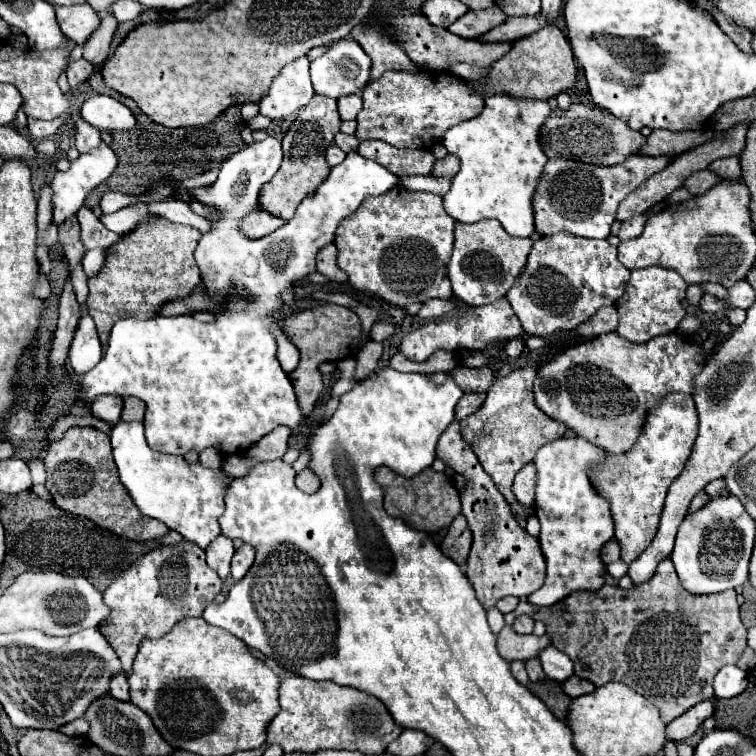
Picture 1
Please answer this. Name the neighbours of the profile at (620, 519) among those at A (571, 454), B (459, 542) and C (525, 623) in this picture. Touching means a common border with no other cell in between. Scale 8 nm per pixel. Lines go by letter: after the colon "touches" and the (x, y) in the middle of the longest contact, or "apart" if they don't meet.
A: touches (602, 494)
B: apart
C: apart

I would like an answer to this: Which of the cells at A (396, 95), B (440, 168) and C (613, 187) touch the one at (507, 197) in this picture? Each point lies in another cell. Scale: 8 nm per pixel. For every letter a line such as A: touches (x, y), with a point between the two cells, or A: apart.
A: touches (464, 120)
B: touches (458, 163)
C: touches (534, 194)

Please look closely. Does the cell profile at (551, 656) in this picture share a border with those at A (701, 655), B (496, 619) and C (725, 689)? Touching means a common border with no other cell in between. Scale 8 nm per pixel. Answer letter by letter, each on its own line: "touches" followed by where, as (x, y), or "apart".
A: touches (565, 654)
B: apart
C: apart

